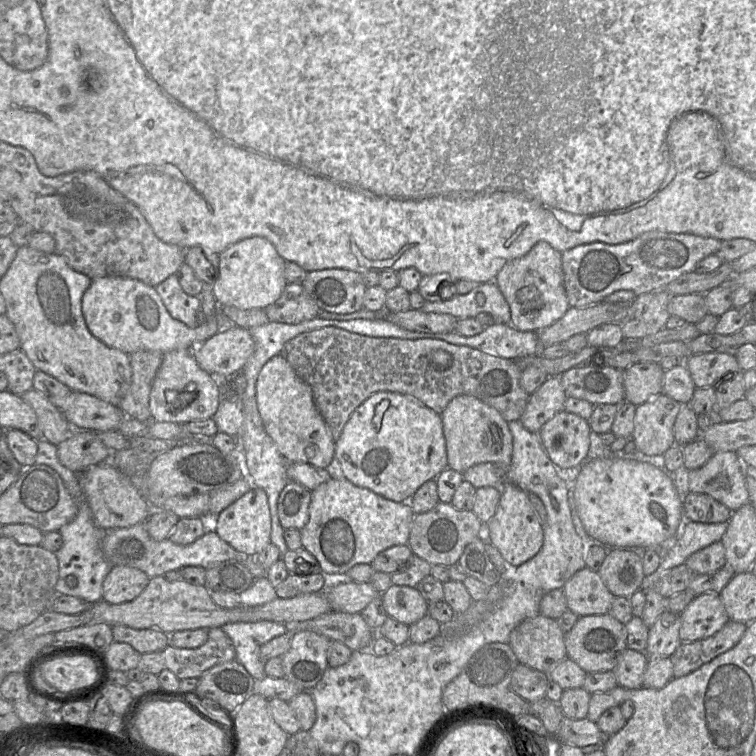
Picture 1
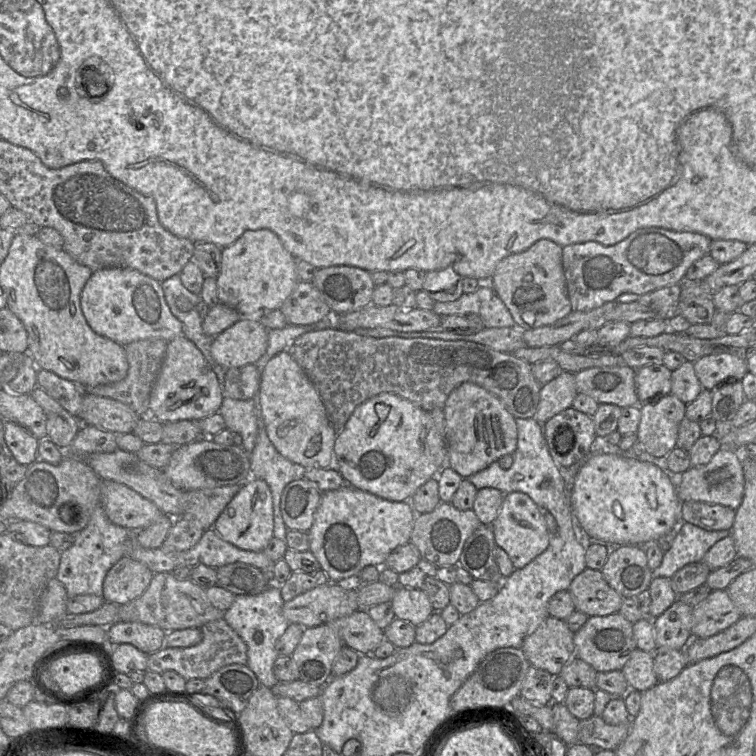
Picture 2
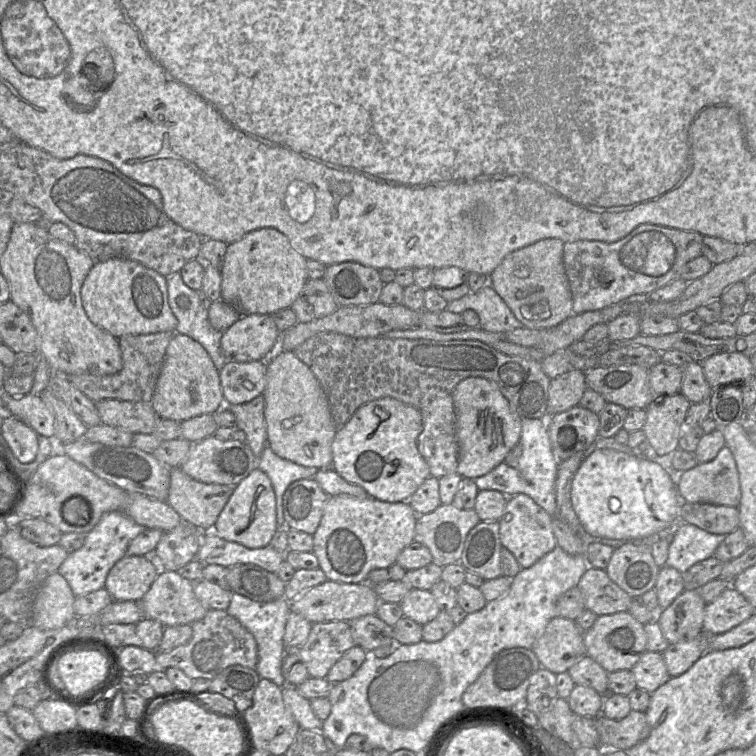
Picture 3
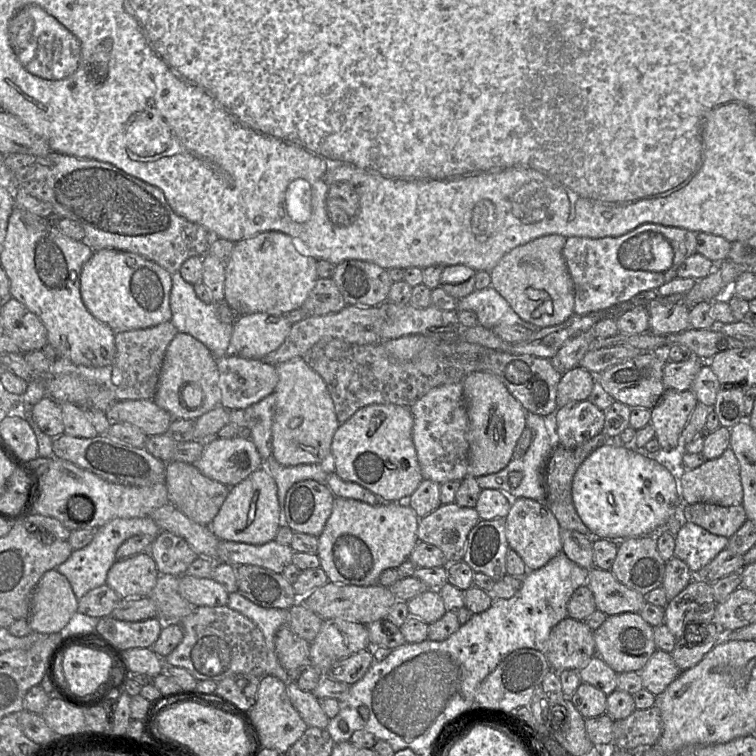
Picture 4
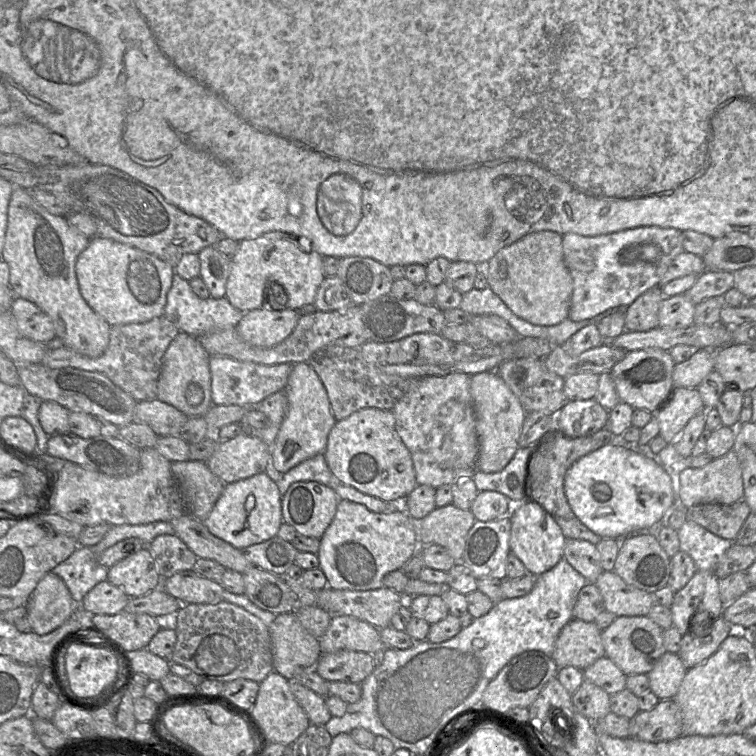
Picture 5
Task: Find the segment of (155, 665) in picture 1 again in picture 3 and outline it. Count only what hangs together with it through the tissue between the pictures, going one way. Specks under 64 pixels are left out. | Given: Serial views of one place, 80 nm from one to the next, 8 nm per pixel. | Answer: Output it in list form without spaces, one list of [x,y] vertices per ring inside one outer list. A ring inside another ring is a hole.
[[[208,610],[203,619],[191,624],[193,635],[184,645],[170,651],[157,650],[158,669],[174,667],[182,670],[191,679],[214,679],[225,668],[241,665],[255,669],[258,662],[258,646],[253,636],[237,619],[225,610]]]

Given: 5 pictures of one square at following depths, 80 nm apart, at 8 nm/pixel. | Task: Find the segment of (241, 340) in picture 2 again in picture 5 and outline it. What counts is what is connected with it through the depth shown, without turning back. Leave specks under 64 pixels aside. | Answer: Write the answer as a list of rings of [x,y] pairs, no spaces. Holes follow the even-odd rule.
[[[272,303],[244,313],[235,328],[245,342],[270,348],[292,334],[301,317],[298,311],[287,308],[273,311],[270,305]]]

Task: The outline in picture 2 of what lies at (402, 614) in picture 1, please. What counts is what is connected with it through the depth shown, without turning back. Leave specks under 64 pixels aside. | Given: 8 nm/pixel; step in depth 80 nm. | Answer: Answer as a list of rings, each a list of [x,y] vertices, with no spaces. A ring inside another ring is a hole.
[[[396,586],[390,603],[396,618],[408,620],[416,627],[435,612],[420,588]]]

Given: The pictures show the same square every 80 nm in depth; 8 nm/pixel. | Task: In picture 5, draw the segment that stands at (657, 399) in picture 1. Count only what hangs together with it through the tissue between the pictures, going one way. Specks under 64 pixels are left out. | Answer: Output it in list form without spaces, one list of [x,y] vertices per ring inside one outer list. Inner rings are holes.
[[[674,387],[654,412],[659,424],[659,435],[671,445],[688,421],[697,413],[706,411],[697,388]]]

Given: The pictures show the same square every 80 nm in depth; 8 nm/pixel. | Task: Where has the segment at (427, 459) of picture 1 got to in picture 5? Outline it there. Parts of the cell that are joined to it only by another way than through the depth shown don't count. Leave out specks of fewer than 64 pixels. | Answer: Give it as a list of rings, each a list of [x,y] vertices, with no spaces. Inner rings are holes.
[[[364,408],[337,421],[328,435],[324,457],[342,484],[389,504],[402,503],[418,485],[411,453],[396,430],[391,410]]]

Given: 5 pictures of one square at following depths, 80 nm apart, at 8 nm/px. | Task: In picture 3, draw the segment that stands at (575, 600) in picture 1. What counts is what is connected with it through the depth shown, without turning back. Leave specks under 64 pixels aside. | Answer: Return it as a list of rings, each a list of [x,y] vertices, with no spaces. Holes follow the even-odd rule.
[[[588,567],[576,587],[580,590],[584,598],[586,609],[598,616],[625,612],[628,610],[632,601],[632,597],[613,582],[605,570],[598,568]]]

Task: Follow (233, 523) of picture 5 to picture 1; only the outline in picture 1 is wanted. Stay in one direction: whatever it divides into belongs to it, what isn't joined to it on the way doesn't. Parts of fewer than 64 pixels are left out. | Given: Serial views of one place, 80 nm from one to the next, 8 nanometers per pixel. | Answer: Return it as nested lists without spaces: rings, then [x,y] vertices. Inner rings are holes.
[[[252,488],[242,497],[222,510],[210,523],[211,529],[238,552],[247,556],[257,556],[270,542],[271,515],[266,492]]]

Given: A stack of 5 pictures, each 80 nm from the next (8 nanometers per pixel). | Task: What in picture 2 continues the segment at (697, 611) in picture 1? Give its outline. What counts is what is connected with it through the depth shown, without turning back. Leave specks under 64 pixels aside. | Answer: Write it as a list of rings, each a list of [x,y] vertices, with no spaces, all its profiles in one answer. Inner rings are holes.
[[[726,589],[712,590],[692,609],[691,634],[694,638],[713,636],[736,623],[741,617]]]

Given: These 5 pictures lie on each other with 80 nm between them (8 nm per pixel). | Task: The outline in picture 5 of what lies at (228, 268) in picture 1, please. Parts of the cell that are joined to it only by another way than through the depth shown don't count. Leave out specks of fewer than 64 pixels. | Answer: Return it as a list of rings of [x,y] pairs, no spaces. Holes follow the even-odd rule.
[[[272,231],[239,242],[239,249],[230,262],[226,284],[225,297],[233,307],[246,313],[268,303],[272,303],[269,308],[273,311],[286,308],[298,310],[314,303],[317,291],[325,279],[323,256],[316,251],[305,251],[308,245],[303,241],[300,243],[298,239],[281,231]]]

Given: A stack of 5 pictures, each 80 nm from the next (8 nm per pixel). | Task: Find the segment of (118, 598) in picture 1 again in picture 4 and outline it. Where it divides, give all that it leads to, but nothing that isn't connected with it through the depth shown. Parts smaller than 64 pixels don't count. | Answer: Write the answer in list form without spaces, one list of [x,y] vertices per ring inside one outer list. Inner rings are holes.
[[[149,551],[116,560],[108,571],[106,584],[121,598],[148,596],[155,587],[158,568]]]

